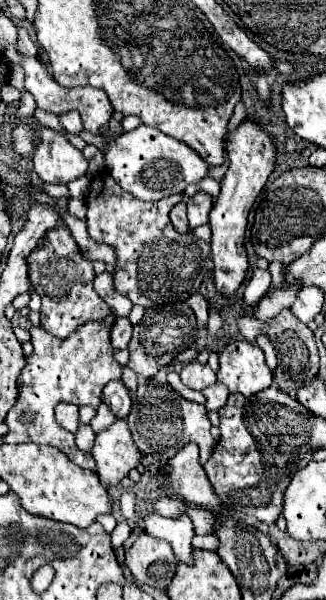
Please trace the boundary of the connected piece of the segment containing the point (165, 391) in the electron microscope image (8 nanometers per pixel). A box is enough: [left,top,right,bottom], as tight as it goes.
[126,377,214,463]

